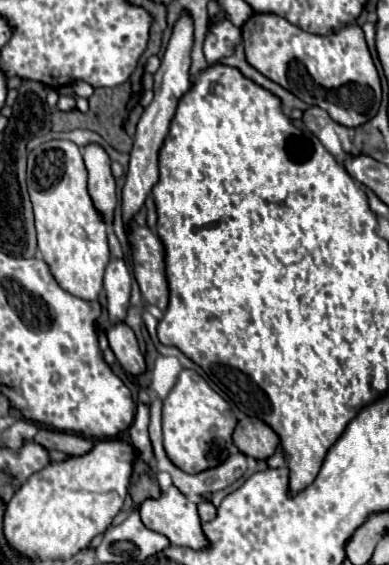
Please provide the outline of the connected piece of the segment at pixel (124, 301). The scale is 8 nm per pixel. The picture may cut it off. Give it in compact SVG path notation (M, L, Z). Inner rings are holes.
M111 259L105 269L103 283L107 291L107 311L111 323L119 323L125 319L131 295L131 269L123 259Z

